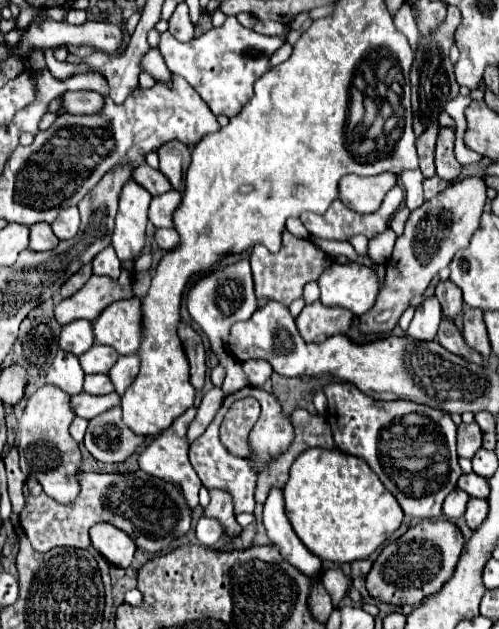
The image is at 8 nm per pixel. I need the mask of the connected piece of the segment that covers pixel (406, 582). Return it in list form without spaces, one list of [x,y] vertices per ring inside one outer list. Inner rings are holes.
[[[422,521],[410,527],[398,541],[388,543],[370,573],[366,575],[368,593],[392,605],[418,605],[424,597],[434,595],[454,575],[464,549],[462,531],[450,521]]]

